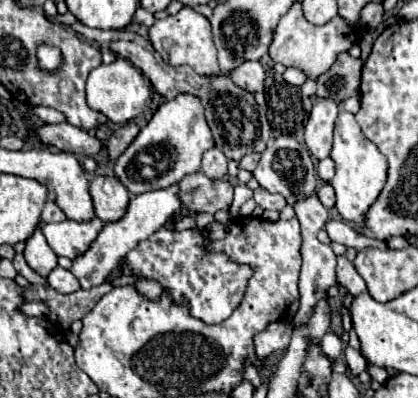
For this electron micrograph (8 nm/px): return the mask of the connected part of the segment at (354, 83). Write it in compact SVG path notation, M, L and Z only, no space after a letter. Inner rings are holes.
M340 53L336 63L316 79L316 97L344 103L348 97L356 97L360 91L362 59L354 59L348 53Z

